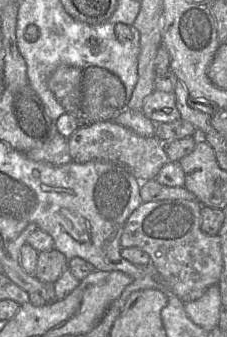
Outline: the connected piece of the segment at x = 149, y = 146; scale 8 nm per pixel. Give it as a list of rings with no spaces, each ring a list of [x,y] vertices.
[[[115,121],[94,122],[67,138],[72,161],[84,164],[92,161],[111,162],[123,166],[140,182],[156,179],[160,169],[169,161],[165,145],[156,136],[142,137]]]

